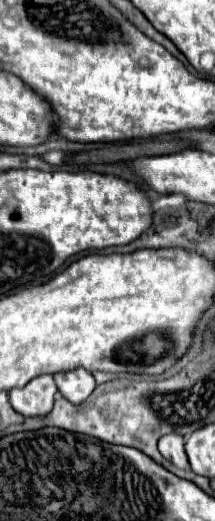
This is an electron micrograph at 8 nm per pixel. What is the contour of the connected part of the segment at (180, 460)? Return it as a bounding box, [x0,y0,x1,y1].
[158,433,188,469]

